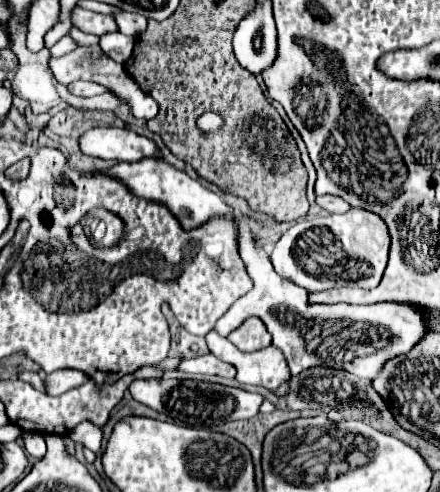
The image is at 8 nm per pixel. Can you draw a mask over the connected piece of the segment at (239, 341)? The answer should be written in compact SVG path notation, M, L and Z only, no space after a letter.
M249 317L249 321L243 321L241 327L237 327L237 331L229 333L227 339L243 353L259 351L259 349L271 345L271 337L265 329L265 323L257 317Z

